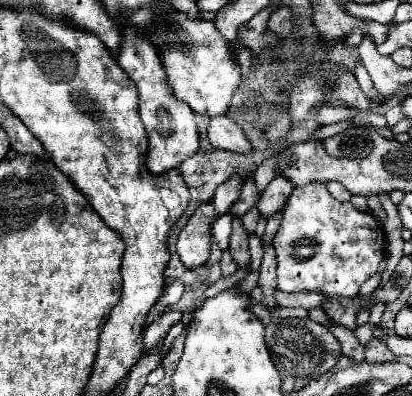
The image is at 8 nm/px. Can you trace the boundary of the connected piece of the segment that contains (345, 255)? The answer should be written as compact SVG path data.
M323 183L293 189L283 221L273 237L277 253L277 287L285 293L319 291L335 297L357 297L359 287L379 271L385 257L385 233L368 212L337 201Z

